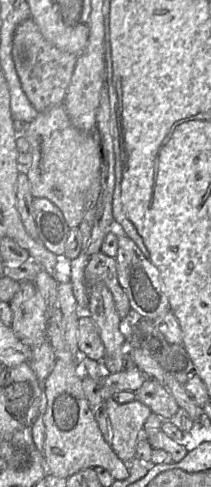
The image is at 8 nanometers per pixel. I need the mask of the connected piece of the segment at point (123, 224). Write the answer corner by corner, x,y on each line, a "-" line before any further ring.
110,122
110,126
115,160
114,164
115,185
112,200
112,214
114,218
114,227
119,232
125,233
129,238
131,238
139,247
143,255
147,259
149,259
150,257
149,251
147,250
141,236
138,234
135,226
128,219
123,210
123,206
121,203
122,161
120,156
118,125
113,125
113,123

